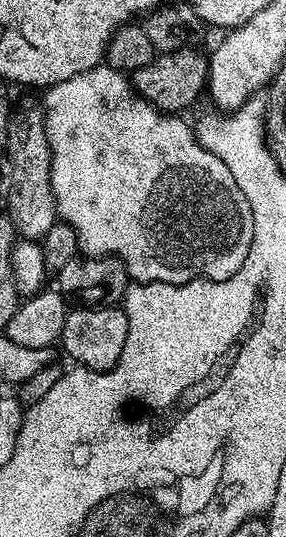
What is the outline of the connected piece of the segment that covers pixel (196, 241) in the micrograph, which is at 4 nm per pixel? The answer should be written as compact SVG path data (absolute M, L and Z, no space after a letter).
M110 66L91 68L73 78L65 78L65 82L57 82L42 93L41 107L47 142L51 148L51 186L55 211L58 219L77 234L77 242L86 255L116 256L127 267L128 277L140 284L184 284L200 277L204 280L224 280L233 278L233 274L245 266L245 258L249 258L249 250L253 246L253 210L249 210L249 202L245 202L245 194L241 194L237 178L229 174L229 166L201 147L192 125L187 125L182 115L159 111L136 93L132 81L124 73Z

